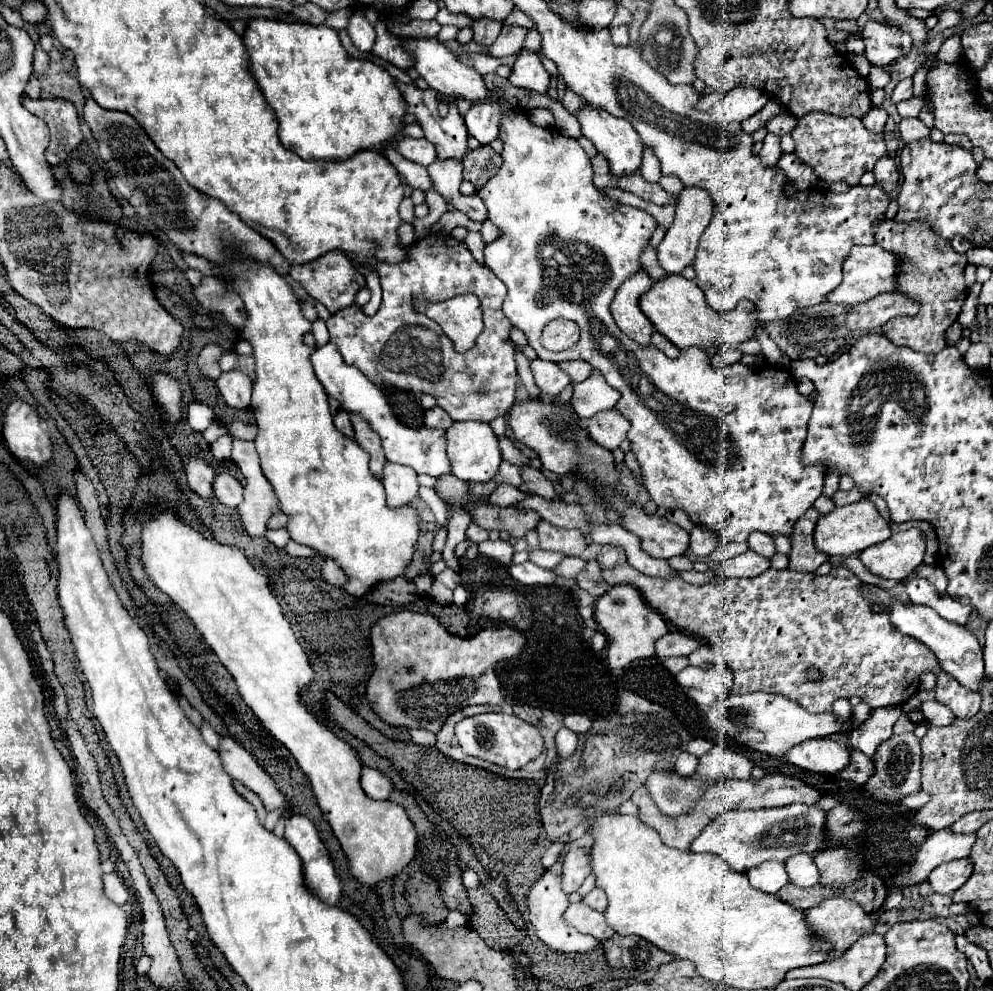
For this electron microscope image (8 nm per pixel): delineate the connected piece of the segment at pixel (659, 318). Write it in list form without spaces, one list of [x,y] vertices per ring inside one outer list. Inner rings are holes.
[[[670,274],[664,280],[658,280],[650,292],[640,298],[642,312],[650,318],[654,328],[664,334],[676,348],[684,350],[690,346],[698,346],[708,354],[714,354],[716,346],[736,348],[740,342],[754,338],[758,316],[756,306],[752,302],[740,302],[738,308],[730,314],[718,314],[706,306],[704,294],[694,280],[686,280],[680,274]]]

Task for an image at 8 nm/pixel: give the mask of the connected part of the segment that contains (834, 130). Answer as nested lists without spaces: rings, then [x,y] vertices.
[[[812,112],[798,120],[798,126],[792,132],[796,142],[794,154],[808,164],[818,178],[832,182],[846,182],[858,186],[864,172],[874,170],[874,164],[886,154],[884,134],[868,132],[860,118],[854,116],[832,116],[826,112]]]

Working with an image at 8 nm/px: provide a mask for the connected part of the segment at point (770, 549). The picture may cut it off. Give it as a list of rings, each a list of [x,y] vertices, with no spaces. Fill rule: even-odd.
[[[752,534],[748,538],[748,544],[750,544],[750,550],[754,550],[760,556],[766,556],[766,558],[772,558],[778,552],[774,538],[770,534]]]

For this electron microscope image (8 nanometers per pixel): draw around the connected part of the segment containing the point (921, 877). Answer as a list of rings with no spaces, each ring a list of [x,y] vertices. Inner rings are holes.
[[[942,828],[932,832],[926,842],[918,848],[916,860],[912,866],[904,868],[894,880],[902,886],[916,886],[924,882],[930,872],[942,862],[950,862],[956,858],[966,858],[976,842],[976,834],[954,834],[950,828]]]

